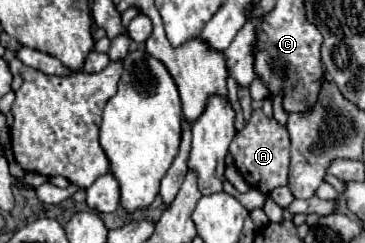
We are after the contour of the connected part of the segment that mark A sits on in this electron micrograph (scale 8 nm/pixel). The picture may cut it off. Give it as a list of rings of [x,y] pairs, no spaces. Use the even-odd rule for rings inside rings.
[[[255,110],[251,120],[245,124],[245,128],[235,136],[235,140],[229,146],[229,152],[235,160],[237,170],[245,178],[245,182],[253,188],[259,188],[261,192],[269,194],[273,188],[287,184],[289,174],[289,134],[283,126],[279,126],[275,120],[269,120],[263,110]]]

